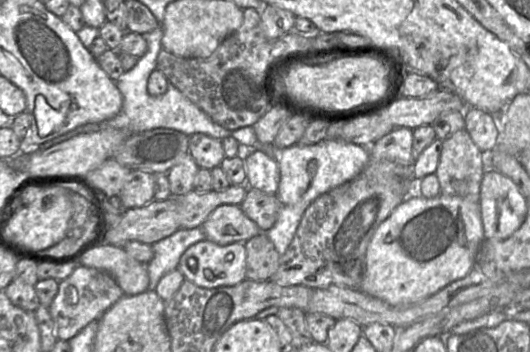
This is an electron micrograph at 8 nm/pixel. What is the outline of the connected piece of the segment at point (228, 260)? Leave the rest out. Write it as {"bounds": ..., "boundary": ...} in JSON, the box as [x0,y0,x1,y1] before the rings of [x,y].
{"bounds":[177,239,246,288],"boundary":[[[207,239],[191,245],[181,256],[177,269],[185,279],[201,288],[234,286],[246,279],[246,250],[244,243],[219,245]]]}

